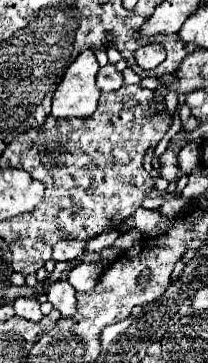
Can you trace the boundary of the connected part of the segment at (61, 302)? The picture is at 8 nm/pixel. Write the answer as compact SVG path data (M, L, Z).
M56 281L46 297L54 305L54 309L60 311L62 317L72 317L76 313L76 289L68 281Z

